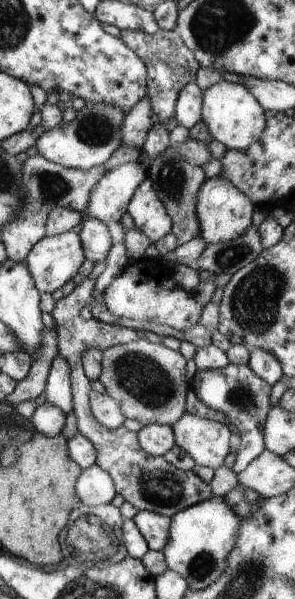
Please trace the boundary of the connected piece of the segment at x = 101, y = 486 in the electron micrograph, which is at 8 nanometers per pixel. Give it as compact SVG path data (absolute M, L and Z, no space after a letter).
M94 464L84 470L77 480L77 495L87 505L103 505L112 502L116 489L112 477Z

